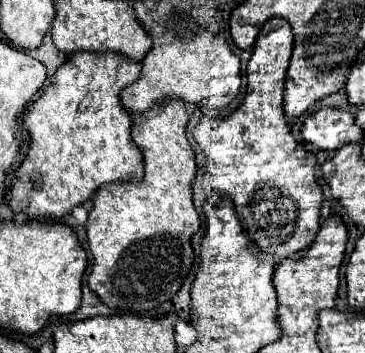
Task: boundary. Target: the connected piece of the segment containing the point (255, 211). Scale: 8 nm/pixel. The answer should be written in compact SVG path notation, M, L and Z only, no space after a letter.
M273 17L263 25L263 29L269 29L269 31L261 33L253 45L253 55L247 67L249 85L247 85L247 95L243 103L227 117L205 115L201 123L193 129L193 139L199 143L205 155L207 181L221 195L227 195L233 199L237 217L243 223L249 239L257 243L257 247L263 253L279 261L283 257L289 257L297 251L307 249L313 243L321 227L323 191L315 175L317 157L295 141L295 137L291 135L291 127L285 121L285 111L283 111L283 85L285 85L285 75L287 75L287 67L289 67L289 59L293 51L291 25L285 19Z

